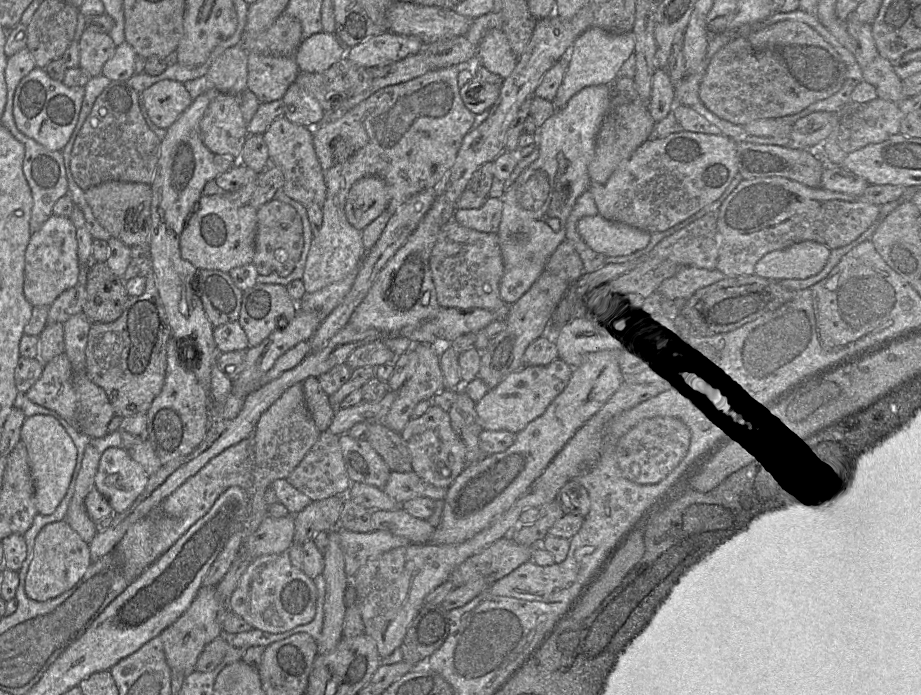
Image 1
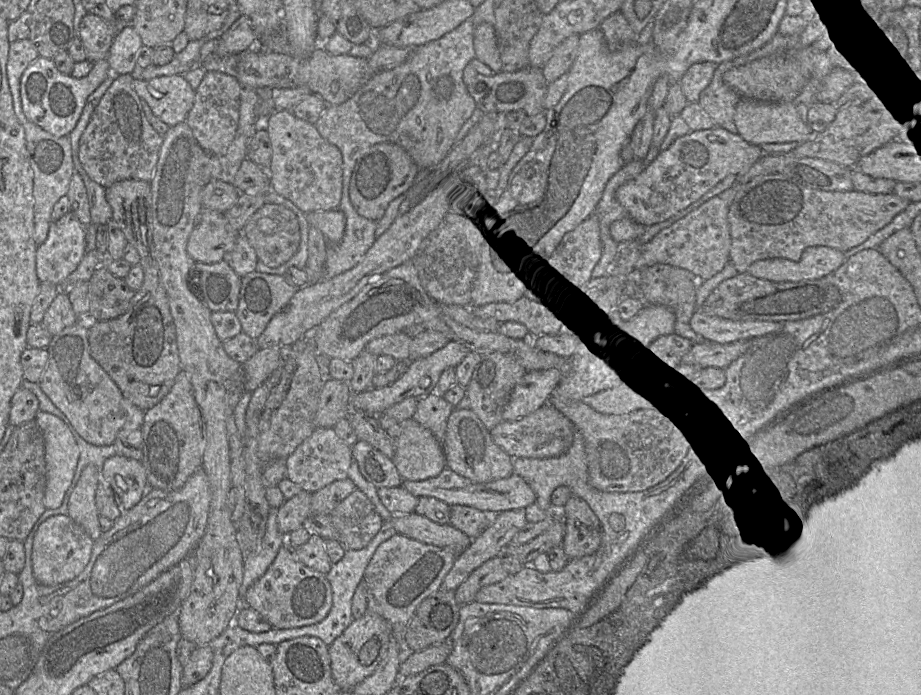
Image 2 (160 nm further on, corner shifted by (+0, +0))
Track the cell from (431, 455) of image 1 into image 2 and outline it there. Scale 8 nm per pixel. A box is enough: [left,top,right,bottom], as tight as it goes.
[411,393,454,444]

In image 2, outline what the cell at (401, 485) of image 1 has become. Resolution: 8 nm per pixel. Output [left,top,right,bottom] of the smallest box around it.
[401,467,536,513]

